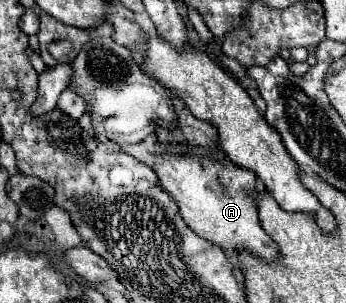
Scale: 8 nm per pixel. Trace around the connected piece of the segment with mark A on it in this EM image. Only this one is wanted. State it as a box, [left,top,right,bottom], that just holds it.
[153,157,279,261]

